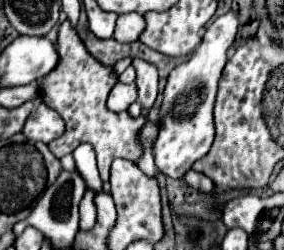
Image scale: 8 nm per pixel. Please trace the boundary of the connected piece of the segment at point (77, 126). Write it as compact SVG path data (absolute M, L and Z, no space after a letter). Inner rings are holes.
M65 19L59 27L57 51L61 57L59 65L47 77L41 77L37 81L43 103L53 107L67 125L65 133L59 139L49 143L49 149L51 149L51 153L55 153L55 157L61 159L63 155L67 155L67 147L75 149L85 141L91 143L97 153L97 165L99 165L101 179L107 181L109 167L115 157L125 157L125 159L137 161L137 157L141 155L141 147L137 145L137 131L143 127L143 123L147 119L143 115L131 117L129 111L111 113L111 109L107 109L108 95L113 85L119 81L119 75L115 73L113 67L99 65L99 61L95 61L95 57L91 57L87 53L87 47L83 45L83 41L79 41L77 29L71 25L69 19Z

